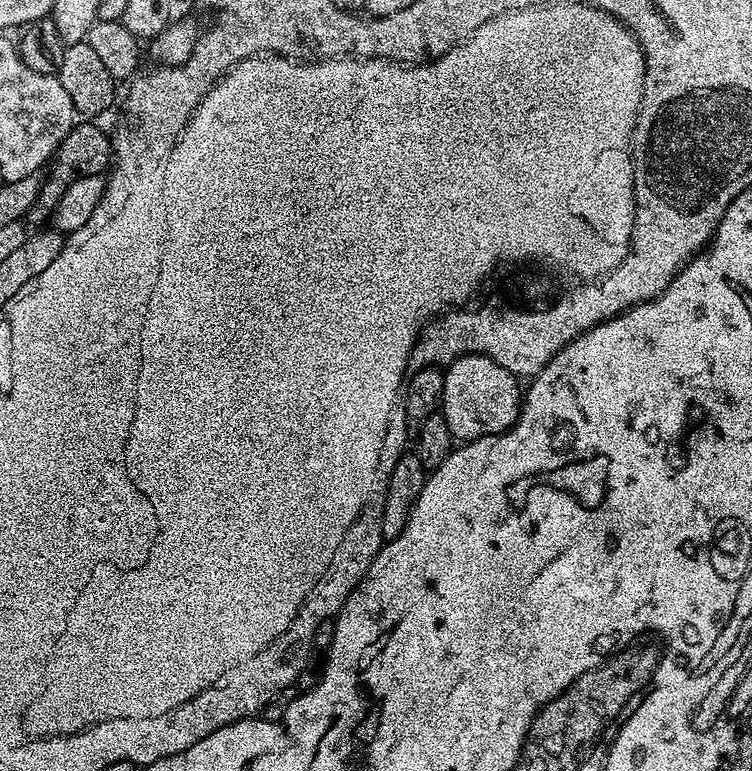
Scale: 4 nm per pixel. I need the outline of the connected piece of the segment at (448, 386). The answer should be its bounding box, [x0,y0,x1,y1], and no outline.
[440,354,522,442]

